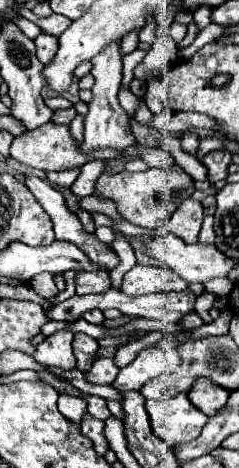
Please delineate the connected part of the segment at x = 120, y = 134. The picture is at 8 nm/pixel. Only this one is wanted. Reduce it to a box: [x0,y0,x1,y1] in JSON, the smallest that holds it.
[80,40,134,154]

